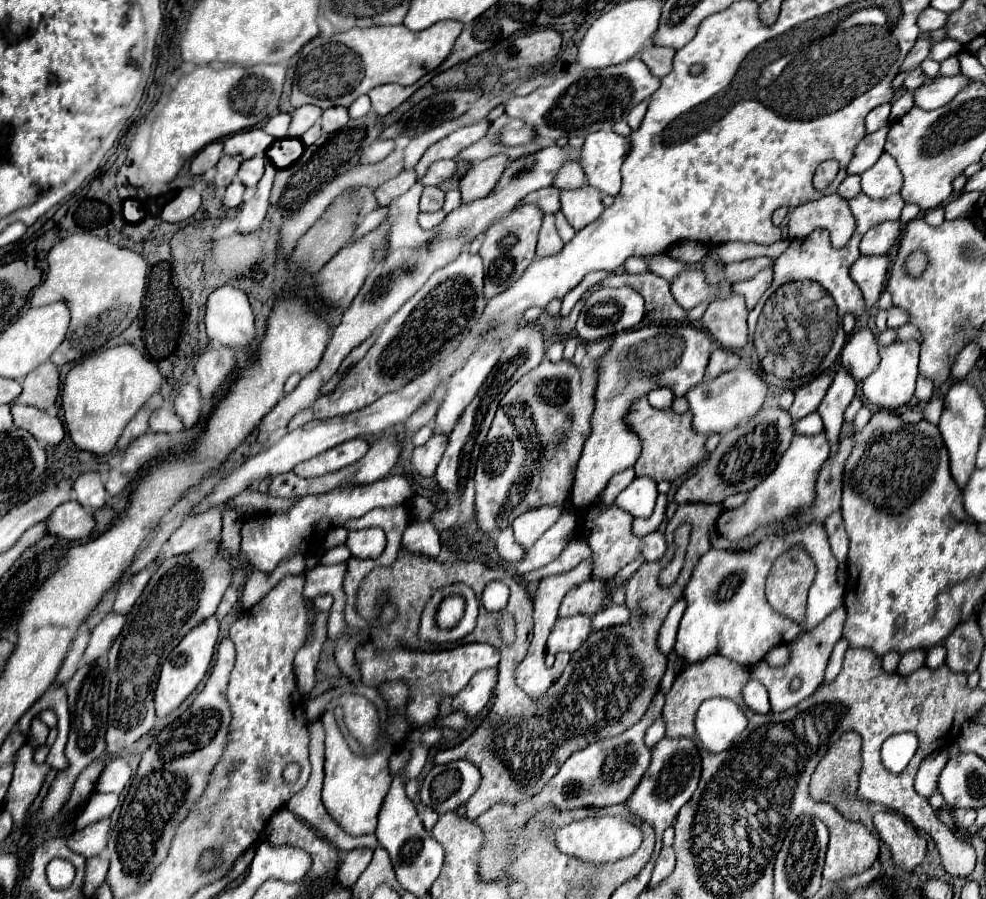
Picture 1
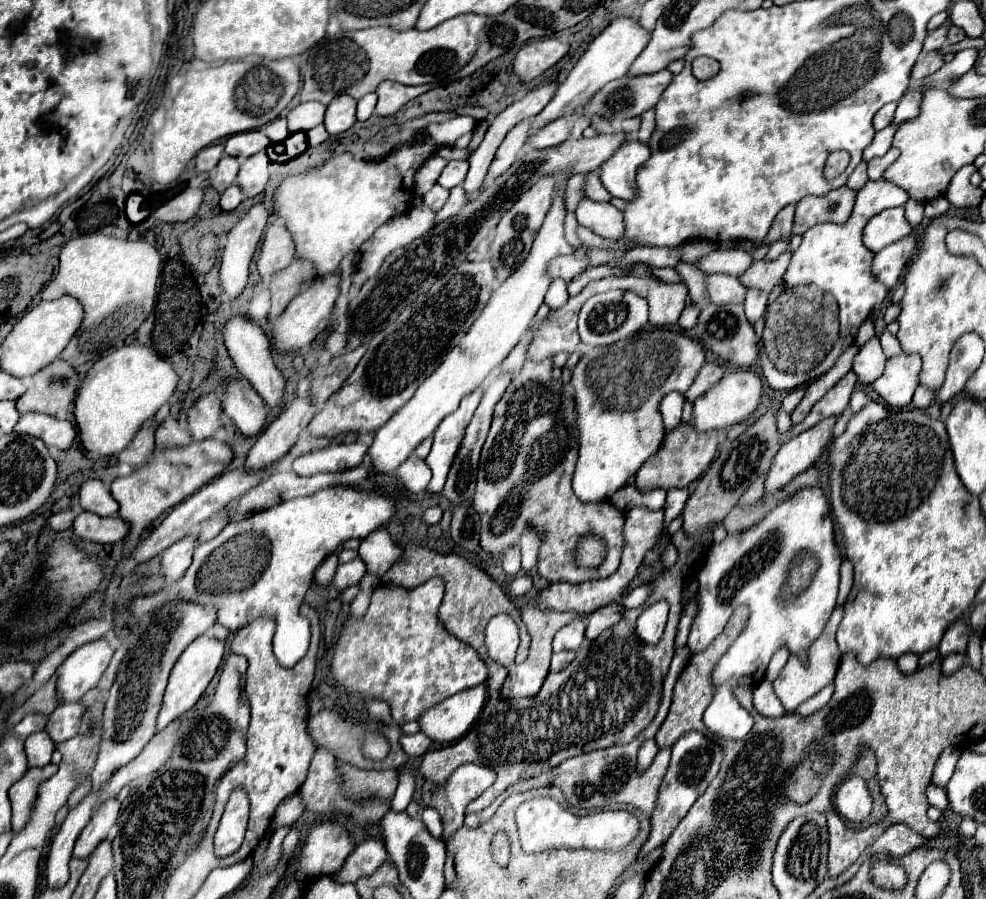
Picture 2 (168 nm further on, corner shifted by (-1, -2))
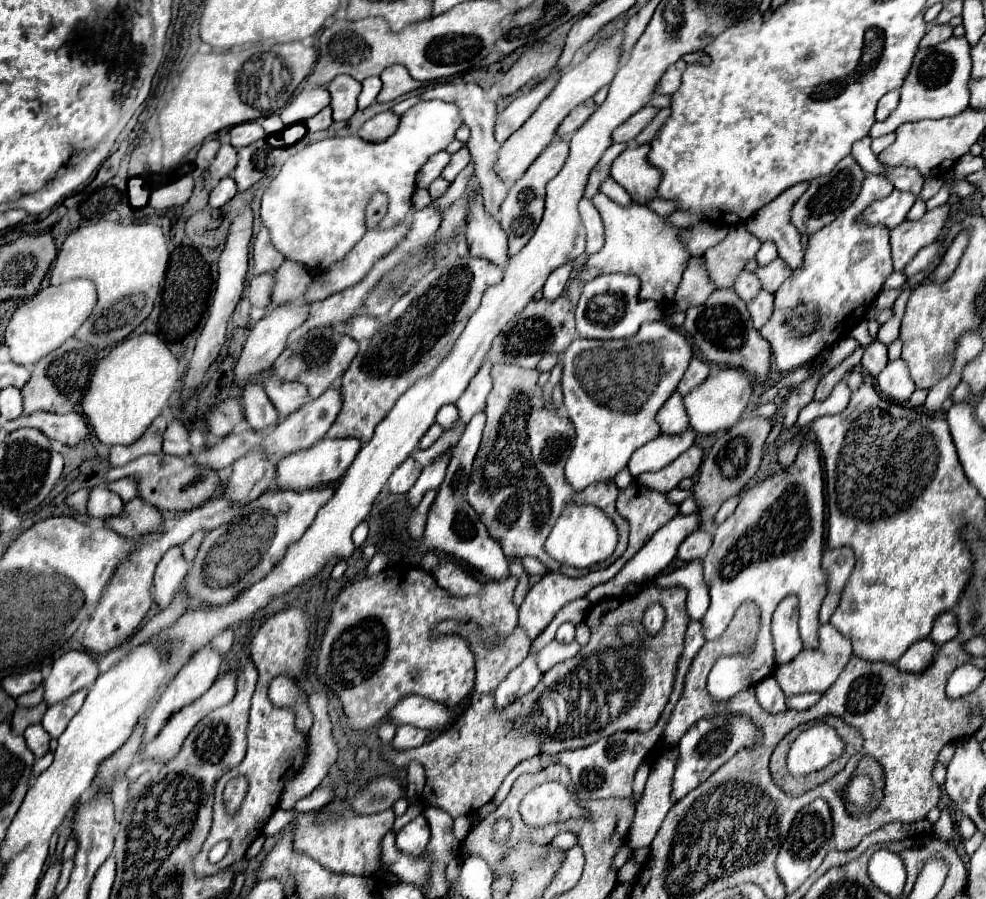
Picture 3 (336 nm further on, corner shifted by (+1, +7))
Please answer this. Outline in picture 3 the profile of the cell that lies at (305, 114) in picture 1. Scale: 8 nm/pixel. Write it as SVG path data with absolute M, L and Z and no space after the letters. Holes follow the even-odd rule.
M304 88L296 98L292 98L286 108L280 112L280 118L286 126L304 122L318 114L330 104L330 92L326 88Z

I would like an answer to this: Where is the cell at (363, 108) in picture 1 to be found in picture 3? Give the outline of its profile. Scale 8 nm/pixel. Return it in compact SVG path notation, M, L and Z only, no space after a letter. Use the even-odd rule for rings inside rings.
M378 76L366 78L366 80L362 82L362 94L360 94L360 98L358 98L358 110L368 108L368 106L376 100L380 88L382 88L382 80L380 80Z

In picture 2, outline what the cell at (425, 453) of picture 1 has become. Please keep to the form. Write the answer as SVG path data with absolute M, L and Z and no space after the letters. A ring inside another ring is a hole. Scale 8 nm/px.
M414 453L410 455L410 459L406 459L406 461L398 467L396 475L398 475L398 479L406 485L406 489L412 491L412 493L422 493L422 491L426 491L430 479L432 479L430 467L424 463L424 459L416 457Z

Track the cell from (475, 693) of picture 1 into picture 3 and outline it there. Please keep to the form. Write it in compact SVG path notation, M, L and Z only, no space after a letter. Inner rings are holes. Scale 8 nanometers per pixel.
M408 696L402 698L388 714L388 720L394 726L416 726L416 728L426 728L426 730L442 730L448 726L454 710L432 702L424 696Z

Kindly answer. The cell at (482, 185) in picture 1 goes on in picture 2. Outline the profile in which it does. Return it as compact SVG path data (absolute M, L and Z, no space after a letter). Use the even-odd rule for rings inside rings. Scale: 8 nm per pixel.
M524 119L522 123L518 123L518 125L506 135L506 139L504 139L502 145L498 147L496 157L494 157L494 161L492 161L490 169L488 169L488 175L486 175L488 181L492 181L492 179L496 179L498 175L502 175L502 173L516 161L518 153L524 149L528 131L530 131L530 121Z

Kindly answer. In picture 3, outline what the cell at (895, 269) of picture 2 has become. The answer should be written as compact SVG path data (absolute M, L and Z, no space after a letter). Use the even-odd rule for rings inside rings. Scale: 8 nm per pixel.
M944 204L936 210L926 212L920 220L908 222L904 220L890 232L890 246L892 246L892 260L894 270L904 270L904 266L916 256L916 252L928 244L932 244L940 230L944 228L950 216L950 206Z

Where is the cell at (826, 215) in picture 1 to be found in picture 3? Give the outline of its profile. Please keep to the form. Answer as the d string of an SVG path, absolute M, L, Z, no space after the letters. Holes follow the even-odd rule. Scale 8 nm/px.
M852 156L840 160L830 174L818 176L810 182L810 188L796 200L792 214L790 214L790 222L798 228L800 234L806 234L806 236L822 230L824 226L828 226L832 222L832 218L836 218L840 212L844 212L858 198L864 176L866 176L864 170Z

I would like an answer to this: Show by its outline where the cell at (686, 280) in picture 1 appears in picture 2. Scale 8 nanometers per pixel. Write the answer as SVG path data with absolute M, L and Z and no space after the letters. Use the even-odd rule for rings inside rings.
M708 275L706 277L706 291L710 303L744 303L746 287L738 283L732 275Z

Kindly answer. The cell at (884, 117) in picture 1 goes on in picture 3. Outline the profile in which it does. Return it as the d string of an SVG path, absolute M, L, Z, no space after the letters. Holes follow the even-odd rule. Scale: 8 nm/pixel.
M892 90L886 96L882 96L882 100L878 102L878 108L876 108L876 120L880 120L880 122L886 120L890 116L890 112L896 110L898 100L900 100L900 90Z

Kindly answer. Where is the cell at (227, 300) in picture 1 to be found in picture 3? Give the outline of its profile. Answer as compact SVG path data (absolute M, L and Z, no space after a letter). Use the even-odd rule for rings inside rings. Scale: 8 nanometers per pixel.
M266 378L264 390L270 396L272 404L280 412L280 418L288 418L288 414L302 408L302 404L308 400L308 388L304 384L286 384L280 378Z

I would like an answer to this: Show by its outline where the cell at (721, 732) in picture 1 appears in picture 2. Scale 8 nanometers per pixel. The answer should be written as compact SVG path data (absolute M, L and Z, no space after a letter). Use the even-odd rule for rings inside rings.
M820 489L796 491L790 499L770 511L758 525L748 531L728 535L722 543L712 545L706 555L708 561L698 573L698 611L694 615L686 645L692 653L704 651L714 641L714 637L722 633L726 621L736 607L746 605L750 609L746 627L714 668L712 679L716 695L704 711L704 725L710 733L724 739L744 739L750 733L754 719L734 699L735 684L760 683L764 679L770 657L780 647L788 647L790 653L798 653L802 659L806 659L804 651L822 633L830 613L836 607L842 555L834 541L830 505ZM798 551L816 553L820 563L818 573L812 585L800 597L790 603L780 603L780 585L788 571L790 559L794 559Z

